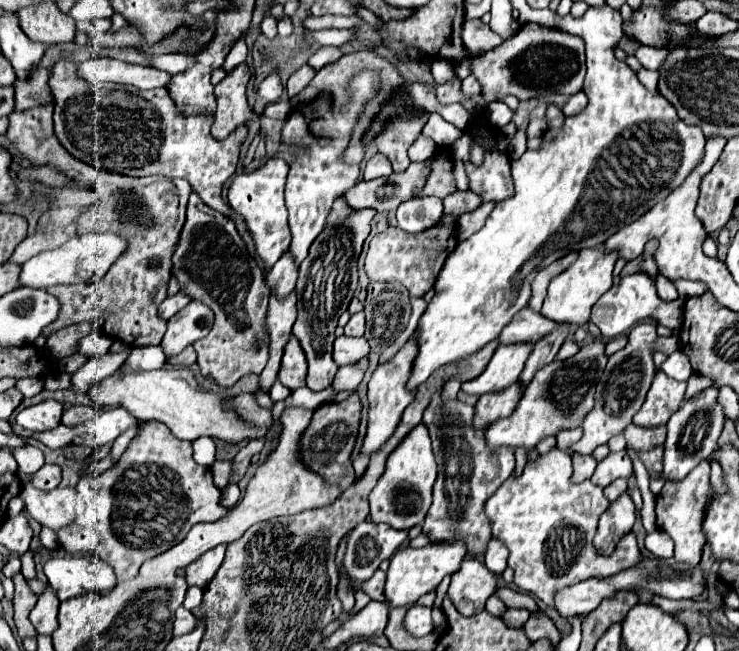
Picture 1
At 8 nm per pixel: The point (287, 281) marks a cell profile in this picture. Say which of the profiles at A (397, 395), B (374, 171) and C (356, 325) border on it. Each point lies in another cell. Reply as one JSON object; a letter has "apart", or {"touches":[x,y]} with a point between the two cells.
{"A":"apart","B":"apart","C":"apart"}

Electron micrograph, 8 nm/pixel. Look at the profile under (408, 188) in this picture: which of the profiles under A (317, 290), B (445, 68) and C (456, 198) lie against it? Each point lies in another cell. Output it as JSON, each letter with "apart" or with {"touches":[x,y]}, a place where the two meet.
{"A":{"touches":[369,207]},"B":"apart","C":"apart"}

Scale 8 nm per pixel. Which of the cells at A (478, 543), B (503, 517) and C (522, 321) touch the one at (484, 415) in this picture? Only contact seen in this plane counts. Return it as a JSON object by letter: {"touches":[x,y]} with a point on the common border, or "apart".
{"A":{"touches":[472,422]},"B":"apart","C":"apart"}

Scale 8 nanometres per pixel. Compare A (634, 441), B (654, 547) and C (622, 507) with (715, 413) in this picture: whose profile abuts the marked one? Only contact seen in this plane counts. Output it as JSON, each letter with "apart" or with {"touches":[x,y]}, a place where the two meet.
{"A":{"touches":[666,435]},"B":"apart","C":"apart"}

